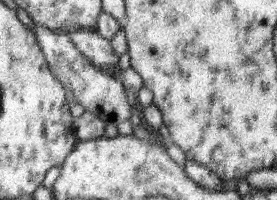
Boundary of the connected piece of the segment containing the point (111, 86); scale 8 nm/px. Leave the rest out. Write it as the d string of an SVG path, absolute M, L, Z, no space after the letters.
M34 24L34 36L36 36L36 42L48 62L48 68L50 72L62 82L64 88L72 90L72 96L78 100L78 104L92 112L94 116L102 118L106 124L114 122L114 124L120 124L120 122L126 122L130 118L130 112L132 112L132 106L128 104L126 100L126 88L122 88L122 82L112 78L110 74L104 74L100 70L96 70L90 62L90 58L86 58L84 54L80 54L76 50L76 46L72 44L72 40L64 34L64 32L56 32L56 30L50 30L50 28L44 28L40 24Z

